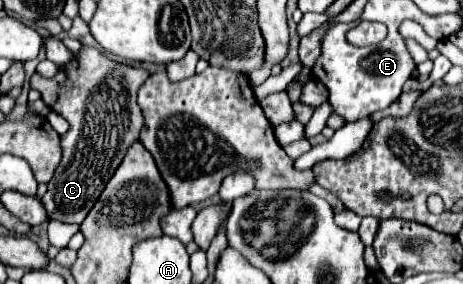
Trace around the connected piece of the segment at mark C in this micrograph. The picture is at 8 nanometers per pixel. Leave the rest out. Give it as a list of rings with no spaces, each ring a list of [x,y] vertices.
[[[81,45],[81,51],[73,53],[65,65],[59,65],[55,77],[47,79],[39,73],[31,77],[31,89],[39,91],[51,111],[65,117],[71,125],[61,137],[63,161],[49,181],[47,193],[41,197],[51,219],[63,223],[81,223],[87,217],[107,181],[113,177],[115,169],[125,157],[129,145],[139,139],[143,115],[137,105],[137,89],[147,77],[149,71],[115,63],[101,55],[95,47],[87,45]]]

